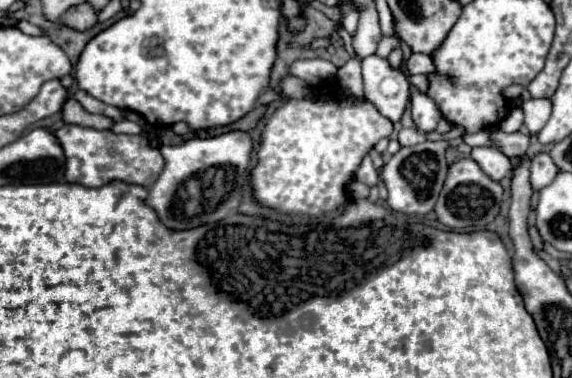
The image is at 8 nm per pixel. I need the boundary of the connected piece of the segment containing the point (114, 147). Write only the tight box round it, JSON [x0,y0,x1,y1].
[53,125,163,187]

